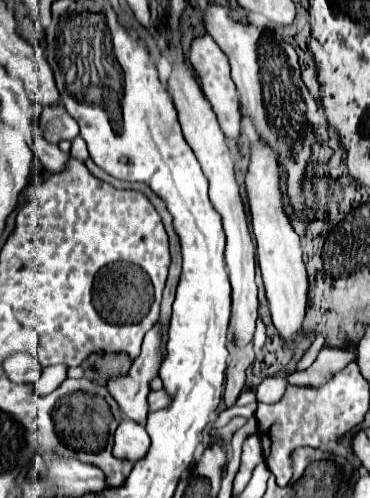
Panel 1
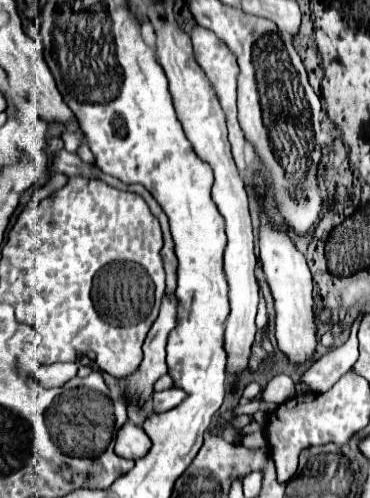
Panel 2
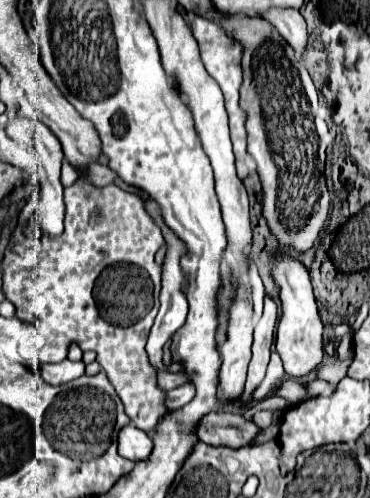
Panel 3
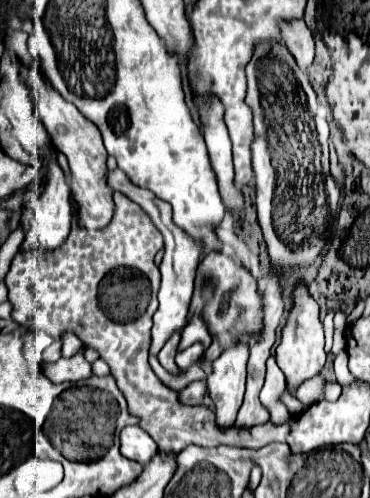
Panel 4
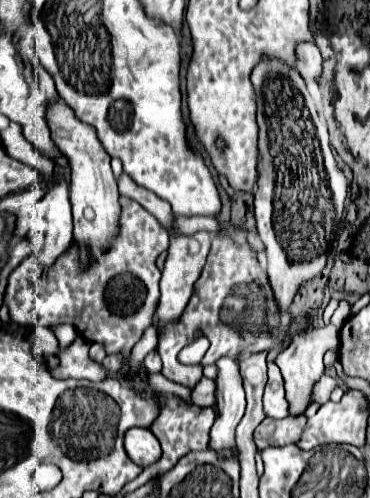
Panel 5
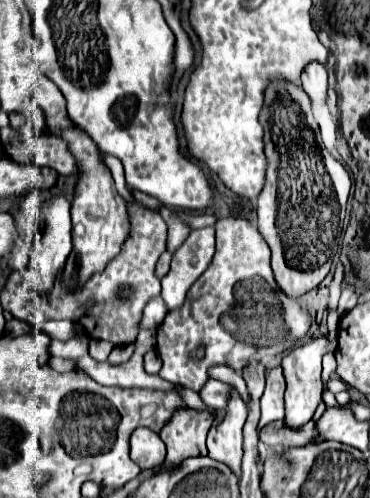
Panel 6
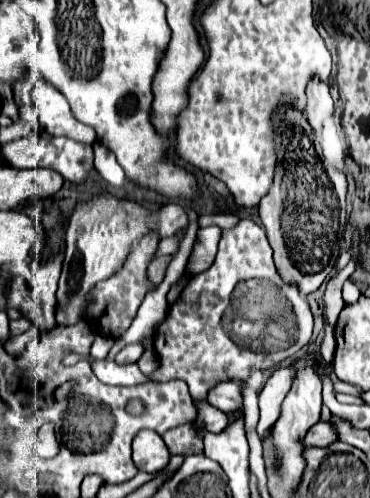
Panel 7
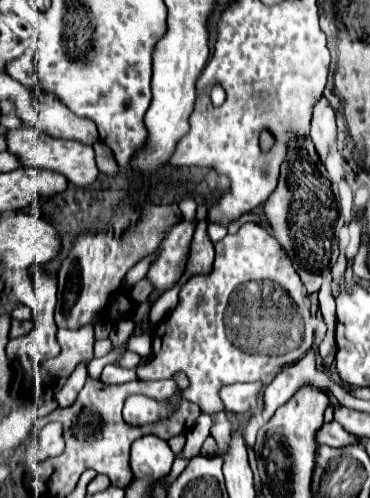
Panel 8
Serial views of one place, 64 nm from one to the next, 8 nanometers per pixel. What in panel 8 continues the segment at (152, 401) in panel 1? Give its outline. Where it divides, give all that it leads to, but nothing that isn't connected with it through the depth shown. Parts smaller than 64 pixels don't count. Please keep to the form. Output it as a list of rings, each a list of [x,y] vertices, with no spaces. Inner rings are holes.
[[[250,382],[250,384],[228,384],[220,388],[220,400],[224,404],[224,410],[230,410],[234,414],[250,412],[258,398],[262,396],[262,382]]]

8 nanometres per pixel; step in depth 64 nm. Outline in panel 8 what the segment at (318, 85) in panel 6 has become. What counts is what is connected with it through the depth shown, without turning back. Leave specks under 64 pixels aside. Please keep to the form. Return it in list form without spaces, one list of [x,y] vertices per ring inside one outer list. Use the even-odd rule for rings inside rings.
[[[320,96],[320,100],[314,104],[312,114],[312,130],[310,136],[316,144],[316,150],[320,160],[325,165],[329,152],[329,142],[336,136],[336,122],[334,122],[334,110],[330,108],[330,102],[326,96]]]

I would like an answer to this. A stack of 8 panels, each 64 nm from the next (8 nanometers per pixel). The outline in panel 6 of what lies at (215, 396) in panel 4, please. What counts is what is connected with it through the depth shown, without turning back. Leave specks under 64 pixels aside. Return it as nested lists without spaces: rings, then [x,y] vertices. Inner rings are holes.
[[[232,388],[222,420],[208,432],[208,456],[228,464],[236,476],[240,476],[242,426],[246,422],[246,414],[246,402],[240,398],[236,388]]]

